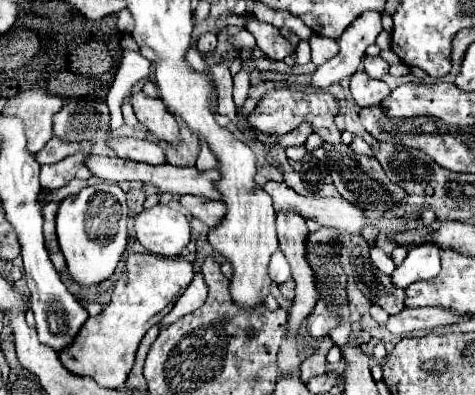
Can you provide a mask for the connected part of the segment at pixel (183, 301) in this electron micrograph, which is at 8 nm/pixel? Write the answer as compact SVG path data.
M196 270L192 284L186 288L186 292L178 298L178 302L174 304L174 308L170 310L170 314L166 314L160 324L162 324L162 326L172 324L172 322L176 322L178 318L186 316L188 312L196 310L196 308L206 300L206 294L208 294L208 286L206 286L206 282L204 282L204 276L202 276L200 270Z

